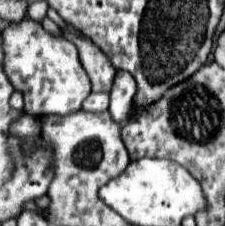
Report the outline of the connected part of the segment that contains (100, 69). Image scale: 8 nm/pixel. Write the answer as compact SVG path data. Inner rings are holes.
M62 29L62 35L70 41L74 41L74 45L78 47L78 53L80 53L80 61L92 81L92 91L110 91L112 87L112 81L114 81L114 75L116 75L116 69L112 67L110 59L102 53L100 47L96 47L88 37L84 35L76 35L68 29Z

